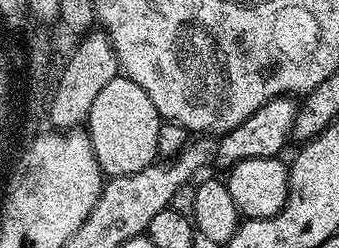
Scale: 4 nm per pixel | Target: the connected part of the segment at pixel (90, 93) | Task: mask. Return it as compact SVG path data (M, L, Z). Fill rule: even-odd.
M93 29L79 40L80 43L72 51L72 56L64 63L60 76L55 76L54 86L51 88L51 99L48 103L46 119L56 129L76 129L87 120L90 105L94 105L94 97L110 85L110 81L118 78L120 62L103 30Z

